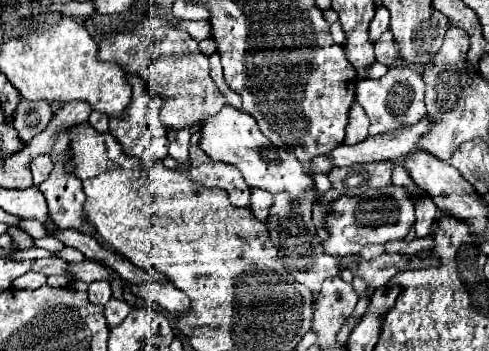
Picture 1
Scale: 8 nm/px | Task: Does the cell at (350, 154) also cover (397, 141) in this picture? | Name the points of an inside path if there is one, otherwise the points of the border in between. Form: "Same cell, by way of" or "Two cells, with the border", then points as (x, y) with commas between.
Same cell, by way of (374, 147)

